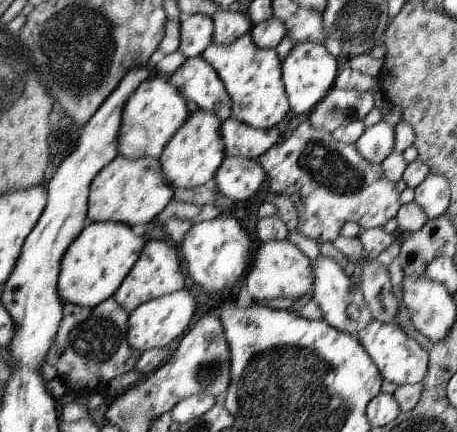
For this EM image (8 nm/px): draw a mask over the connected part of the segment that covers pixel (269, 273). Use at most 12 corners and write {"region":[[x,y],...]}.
{"region":[[288,239],[262,243],[243,279],[254,301],[313,293],[311,260]]}

